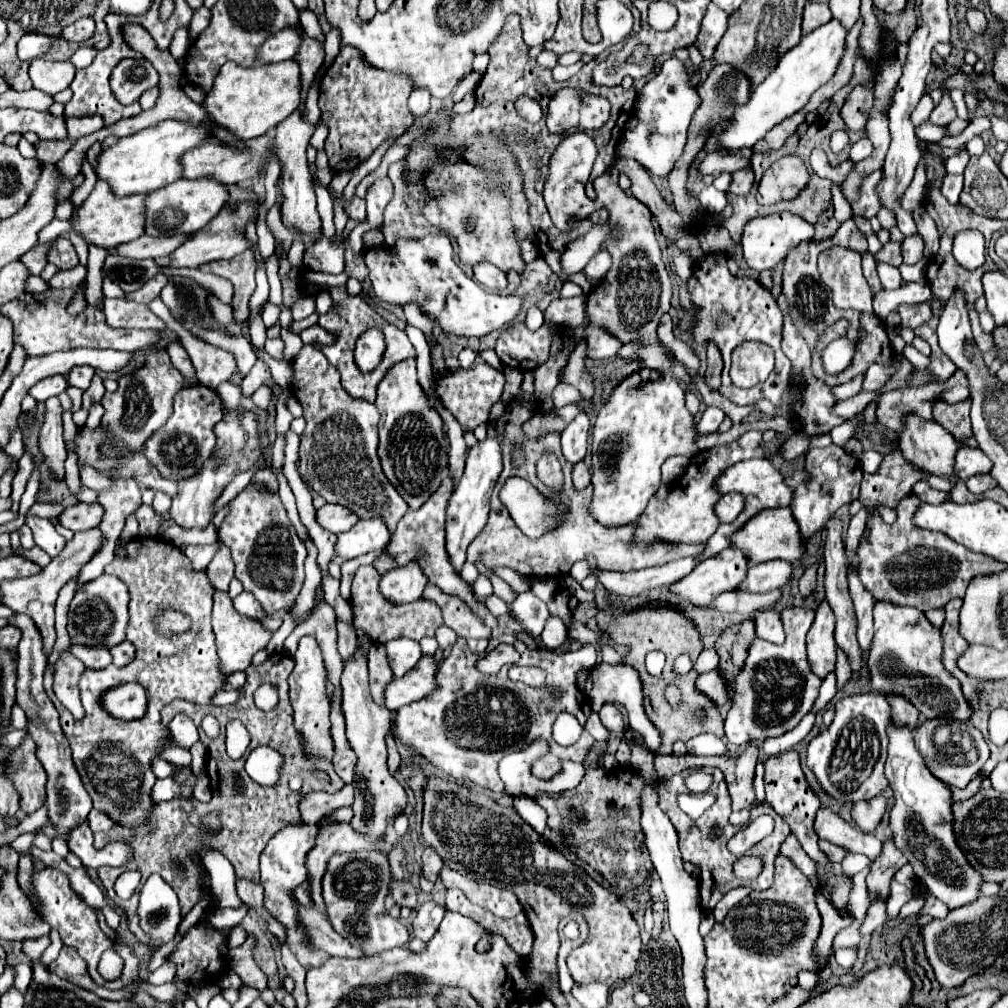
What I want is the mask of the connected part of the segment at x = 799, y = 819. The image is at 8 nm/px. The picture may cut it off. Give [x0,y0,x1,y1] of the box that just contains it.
[765,751,827,867]

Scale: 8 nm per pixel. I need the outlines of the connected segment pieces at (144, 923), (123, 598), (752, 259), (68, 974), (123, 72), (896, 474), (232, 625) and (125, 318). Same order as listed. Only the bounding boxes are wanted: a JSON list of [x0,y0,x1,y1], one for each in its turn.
[[139,874,181,949],[67,575,129,647],[741,213,815,271],[51,947,131,1001],[111,59,159,103],[859,451,919,515],[213,591,271,677],[103,297,167,330]]

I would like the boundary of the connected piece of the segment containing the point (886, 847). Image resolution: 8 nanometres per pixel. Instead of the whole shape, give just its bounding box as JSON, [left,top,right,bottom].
[867,837,907,899]

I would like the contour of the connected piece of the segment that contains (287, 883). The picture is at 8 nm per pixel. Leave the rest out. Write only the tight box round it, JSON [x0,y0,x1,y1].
[261,823,317,927]

